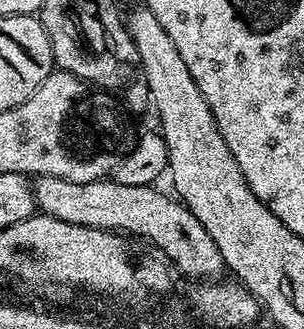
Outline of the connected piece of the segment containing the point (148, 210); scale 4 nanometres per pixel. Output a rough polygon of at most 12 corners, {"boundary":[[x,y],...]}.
{"boundary":[[39,177],[45,216],[145,239],[179,274],[223,276],[177,196],[112,179]]}

